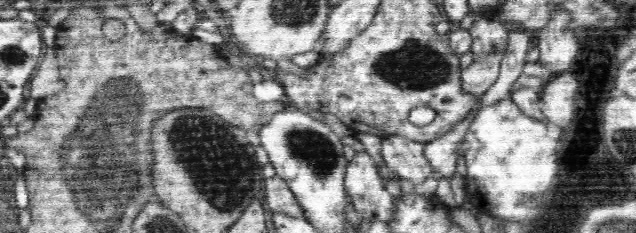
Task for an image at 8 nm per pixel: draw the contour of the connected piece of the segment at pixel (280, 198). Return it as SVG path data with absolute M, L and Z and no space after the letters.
M279 176L264 179L265 201L268 210L284 213L292 217L303 217L304 211L299 206L295 194L290 190L287 180Z

